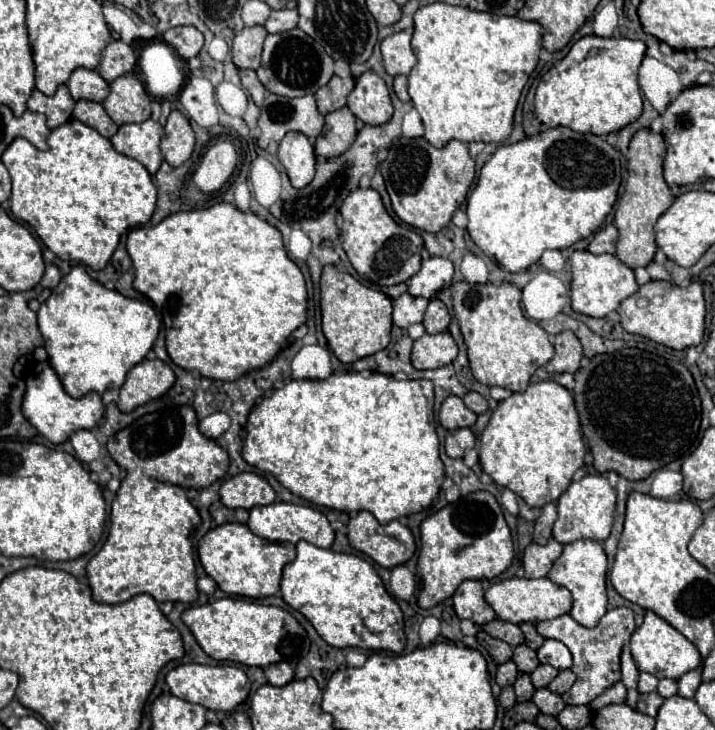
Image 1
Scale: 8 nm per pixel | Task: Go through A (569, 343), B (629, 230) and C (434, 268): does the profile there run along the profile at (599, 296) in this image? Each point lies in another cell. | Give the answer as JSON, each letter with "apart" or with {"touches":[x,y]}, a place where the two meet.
{"A":"apart","B":{"touches":[624,262]},"C":"apart"}

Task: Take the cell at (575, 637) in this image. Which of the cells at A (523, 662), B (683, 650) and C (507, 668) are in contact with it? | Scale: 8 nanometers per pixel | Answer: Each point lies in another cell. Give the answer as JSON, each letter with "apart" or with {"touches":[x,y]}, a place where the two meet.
{"A":"apart","B":{"touches":[632,633]},"C":"apart"}

